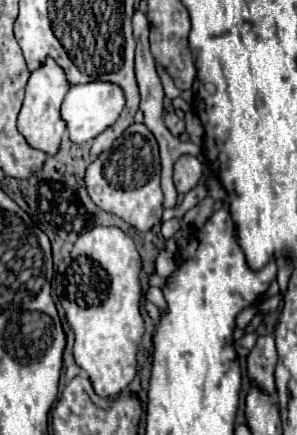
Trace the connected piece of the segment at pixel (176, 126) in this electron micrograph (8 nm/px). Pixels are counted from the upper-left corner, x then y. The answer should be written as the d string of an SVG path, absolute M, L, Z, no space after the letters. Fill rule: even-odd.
M174 111L168 113L168 115L164 117L164 123L166 123L166 127L170 129L170 133L172 133L174 137L180 137L180 135L186 131L186 123L184 123L184 119L180 119Z

